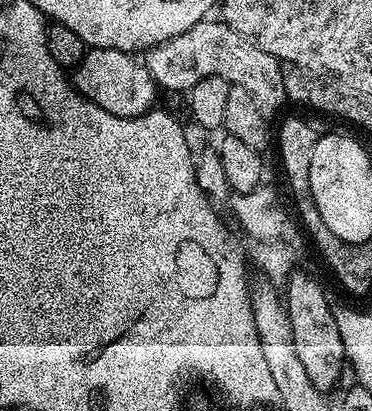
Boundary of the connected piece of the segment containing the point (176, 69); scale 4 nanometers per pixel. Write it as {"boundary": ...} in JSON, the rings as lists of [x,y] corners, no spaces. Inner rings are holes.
{"boundary":[[[212,19],[199,20],[190,26],[190,30],[147,49],[142,56],[144,67],[163,91],[165,88],[168,92],[180,94],[187,93],[188,89],[202,82],[202,78],[221,76],[230,85],[250,90],[256,105],[265,113],[272,114],[286,100],[281,61],[275,60],[264,50],[258,50],[258,46],[230,30],[228,24]]]}

